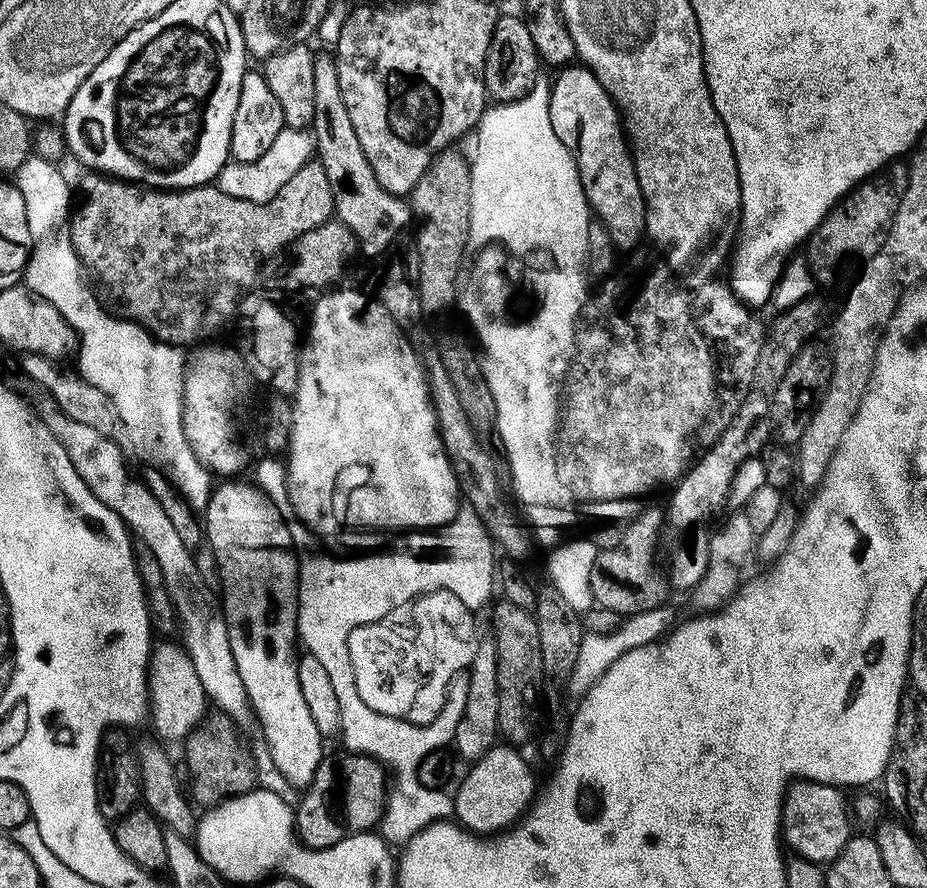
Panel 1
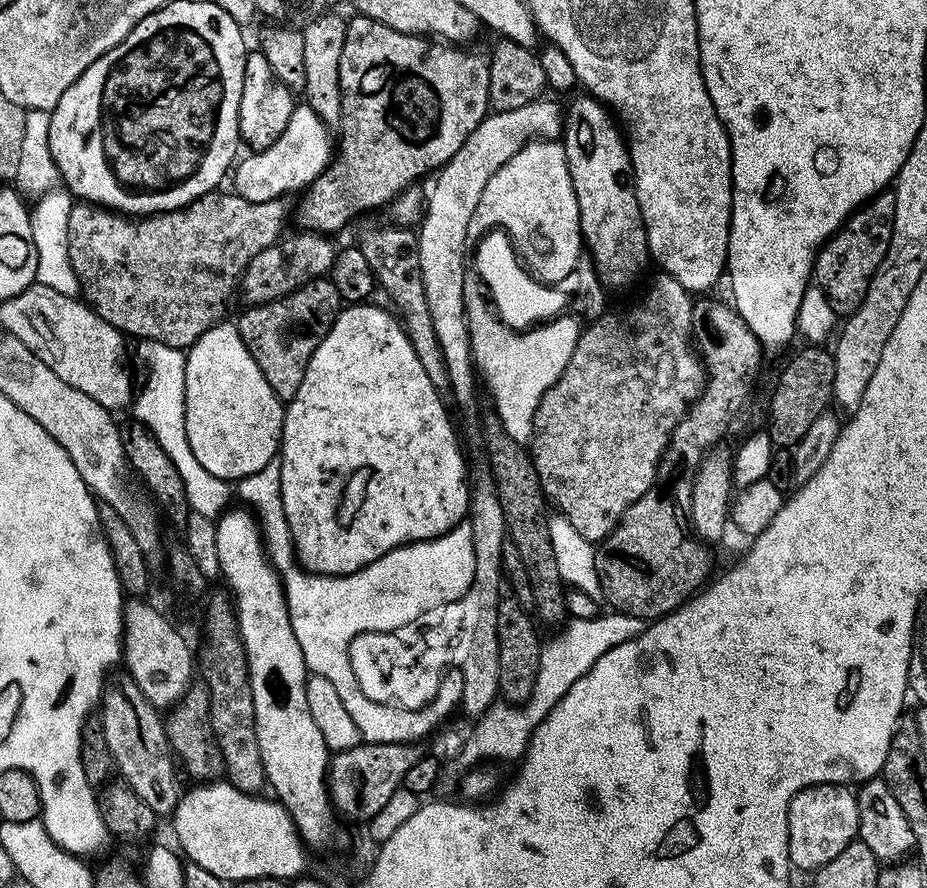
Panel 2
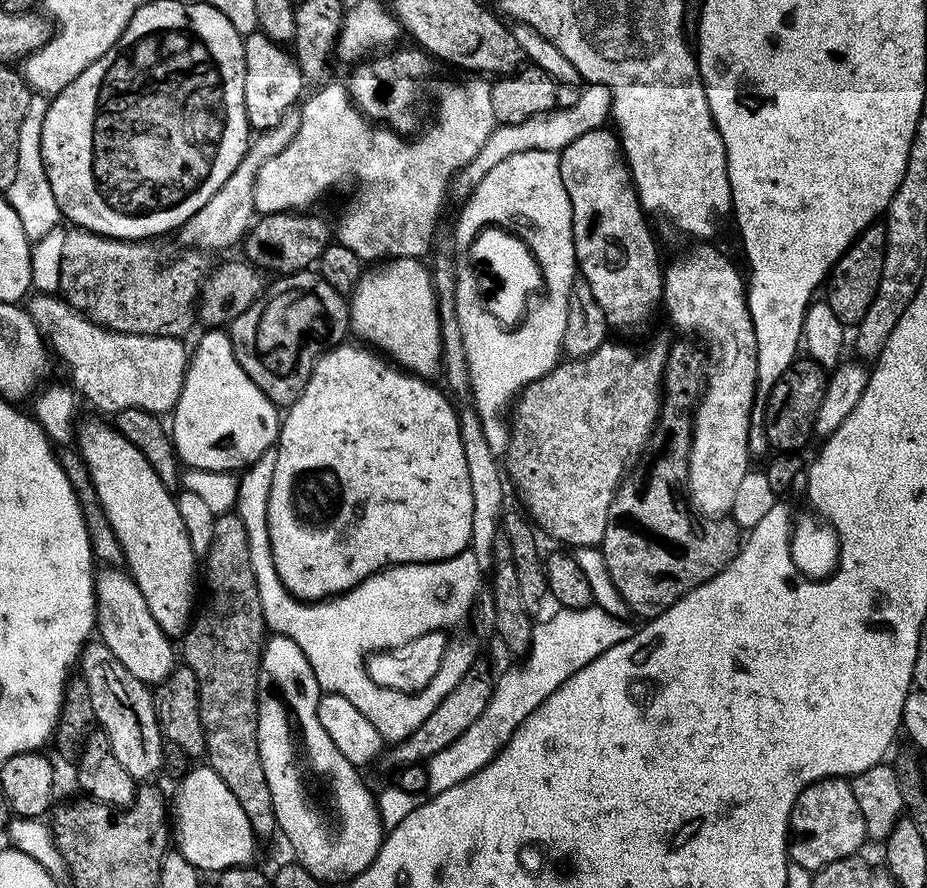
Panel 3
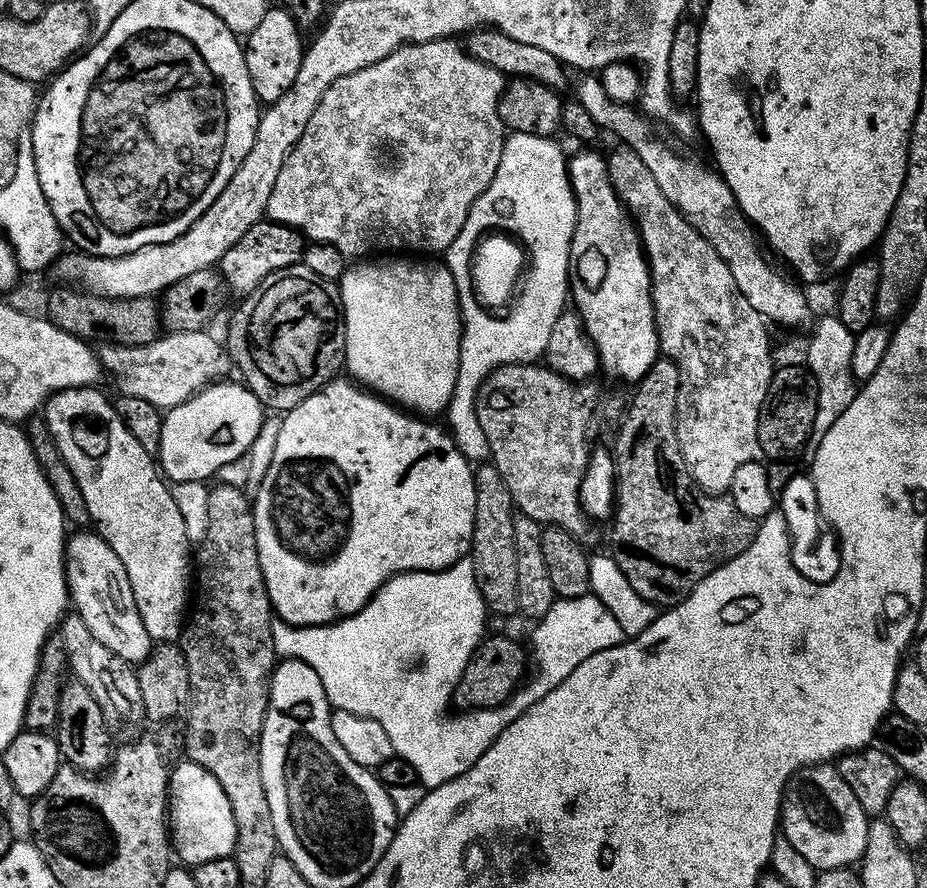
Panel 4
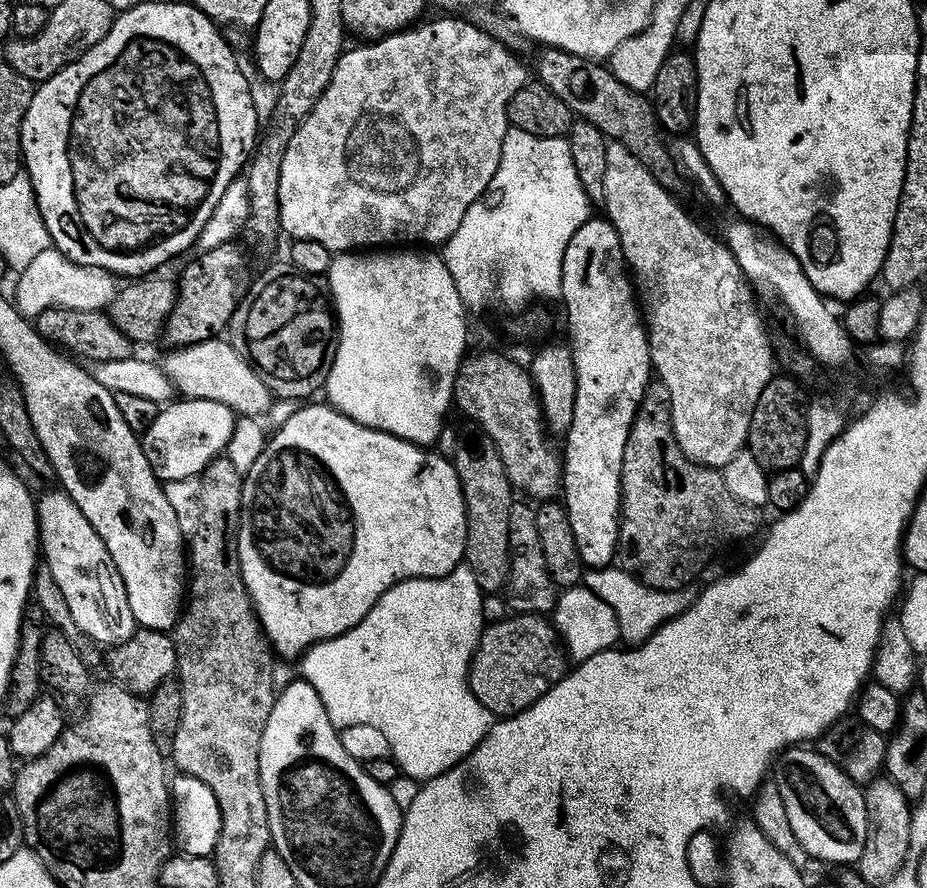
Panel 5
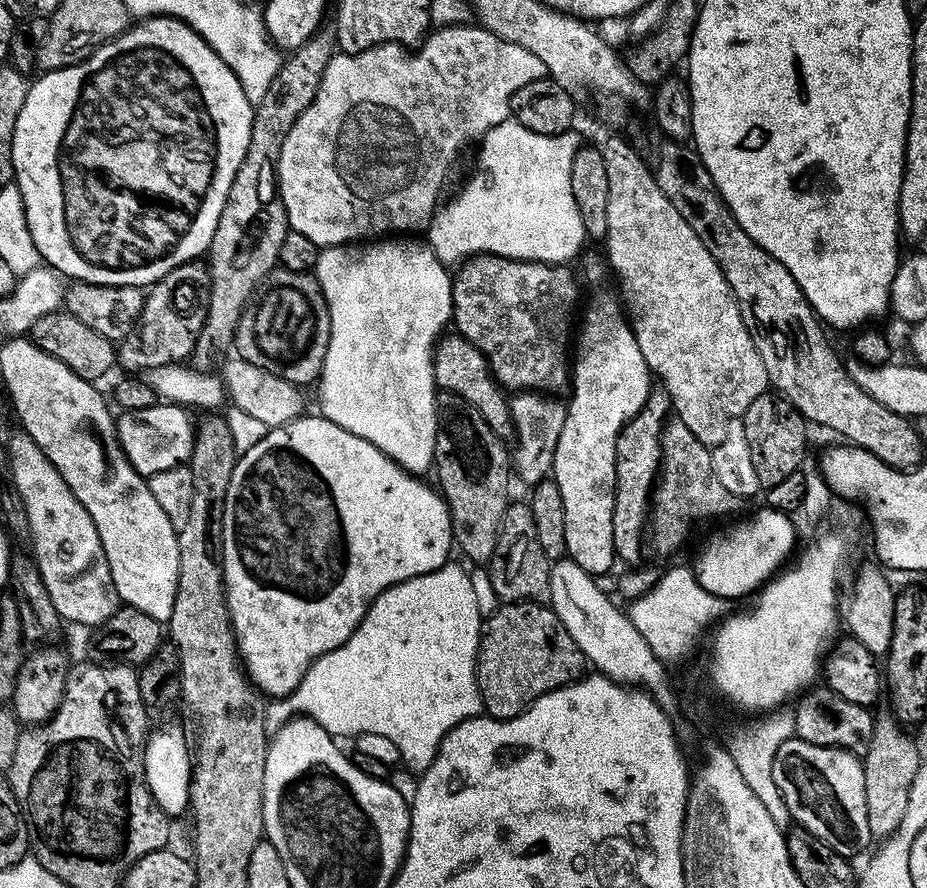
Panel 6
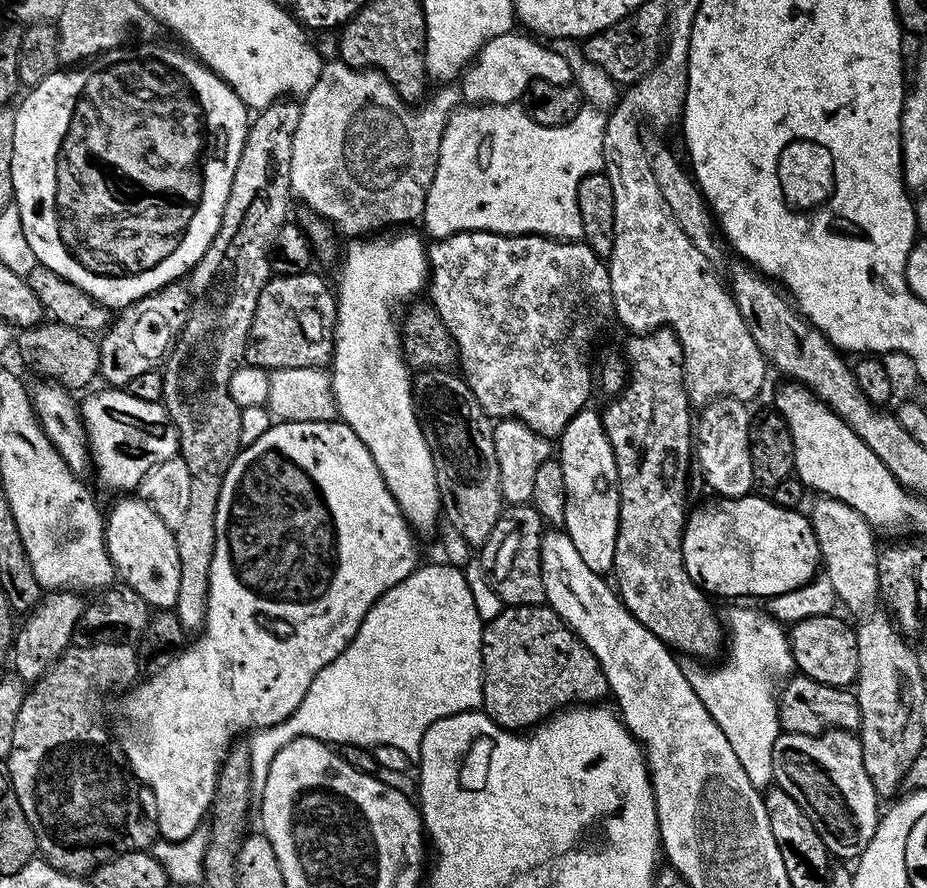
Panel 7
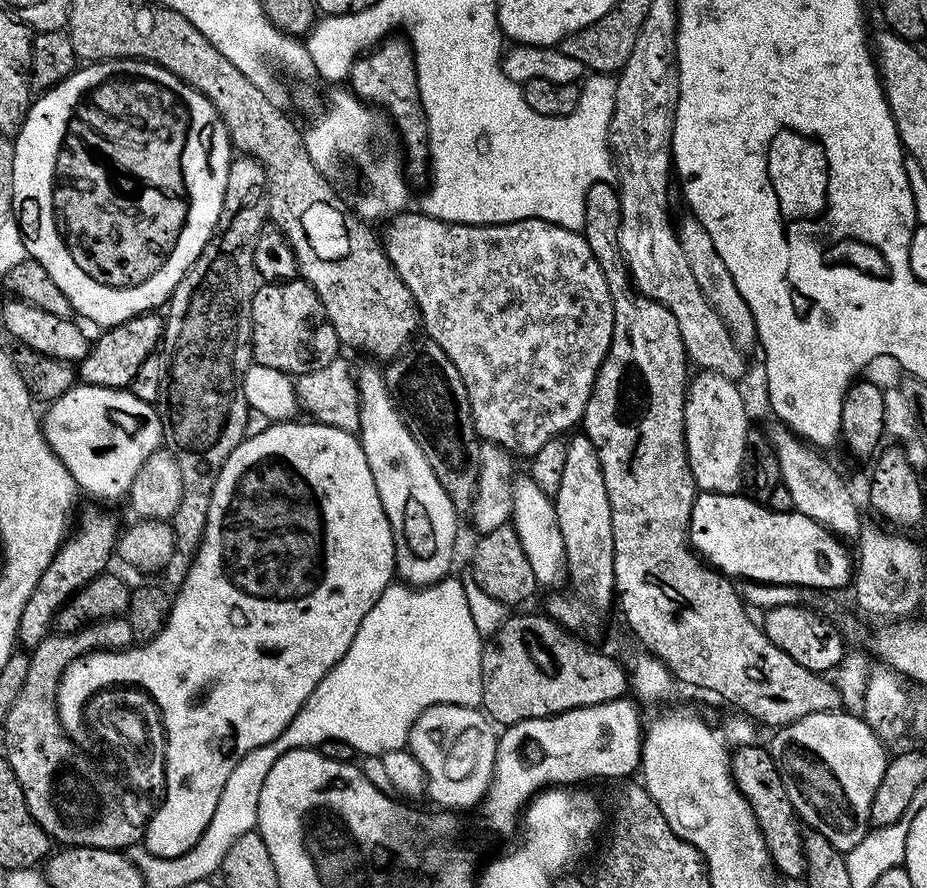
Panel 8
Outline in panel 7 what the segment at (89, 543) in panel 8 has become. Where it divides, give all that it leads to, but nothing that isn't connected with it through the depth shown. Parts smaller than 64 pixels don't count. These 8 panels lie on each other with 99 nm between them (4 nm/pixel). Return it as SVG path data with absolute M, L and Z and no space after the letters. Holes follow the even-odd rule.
M52 590L41 599L40 603L23 617L24 625L14 632L10 668L25 682L34 682L46 674L46 670L72 644L72 635L78 618L84 613L86 600L83 595L72 590Z

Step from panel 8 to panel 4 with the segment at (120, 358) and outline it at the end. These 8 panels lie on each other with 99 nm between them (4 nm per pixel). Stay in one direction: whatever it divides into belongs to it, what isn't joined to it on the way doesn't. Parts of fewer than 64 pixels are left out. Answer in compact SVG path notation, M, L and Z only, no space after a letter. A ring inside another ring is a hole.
M263 218L250 226L246 234L230 250L226 251L218 263L218 271L224 278L225 285L237 292L237 297L243 298L254 291L270 274L288 268L292 264L299 264L304 258L306 237L303 232L295 228L279 224L277 220Z

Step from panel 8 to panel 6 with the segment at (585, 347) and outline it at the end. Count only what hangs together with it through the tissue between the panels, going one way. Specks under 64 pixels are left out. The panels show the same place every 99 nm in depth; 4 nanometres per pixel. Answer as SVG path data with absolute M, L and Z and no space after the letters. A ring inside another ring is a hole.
M487 254L473 255L455 269L452 276L452 320L454 328L456 324L455 331L482 350L488 365L492 367L492 376L501 388L519 393L560 388L569 383L570 341L574 336L572 315L580 300L581 284L570 269L563 264L537 264L534 260L507 260Z

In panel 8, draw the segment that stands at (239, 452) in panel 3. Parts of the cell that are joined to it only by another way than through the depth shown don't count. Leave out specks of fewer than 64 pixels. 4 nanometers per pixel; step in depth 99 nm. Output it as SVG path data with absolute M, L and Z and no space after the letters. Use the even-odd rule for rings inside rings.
M77 383L47 408L41 425L47 444L76 480L77 487L102 500L122 500L143 462L163 443L161 413L129 389Z

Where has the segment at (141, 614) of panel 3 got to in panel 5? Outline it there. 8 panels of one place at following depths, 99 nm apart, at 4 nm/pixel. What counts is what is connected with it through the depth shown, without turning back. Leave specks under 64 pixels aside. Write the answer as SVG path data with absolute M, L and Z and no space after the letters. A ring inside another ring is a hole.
M63 490L39 493L36 500L36 526L38 529L38 548L43 563L54 574L62 598L70 608L70 618L85 637L97 640L103 646L121 644L132 637L137 630L136 619L130 610L130 598L126 598L126 586L106 542L98 538L98 530L86 522L86 514Z

